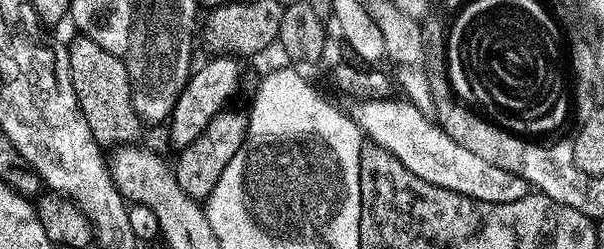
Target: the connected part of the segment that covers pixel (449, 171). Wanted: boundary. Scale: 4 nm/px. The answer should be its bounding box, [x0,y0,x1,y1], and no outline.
[348,98,530,202]

